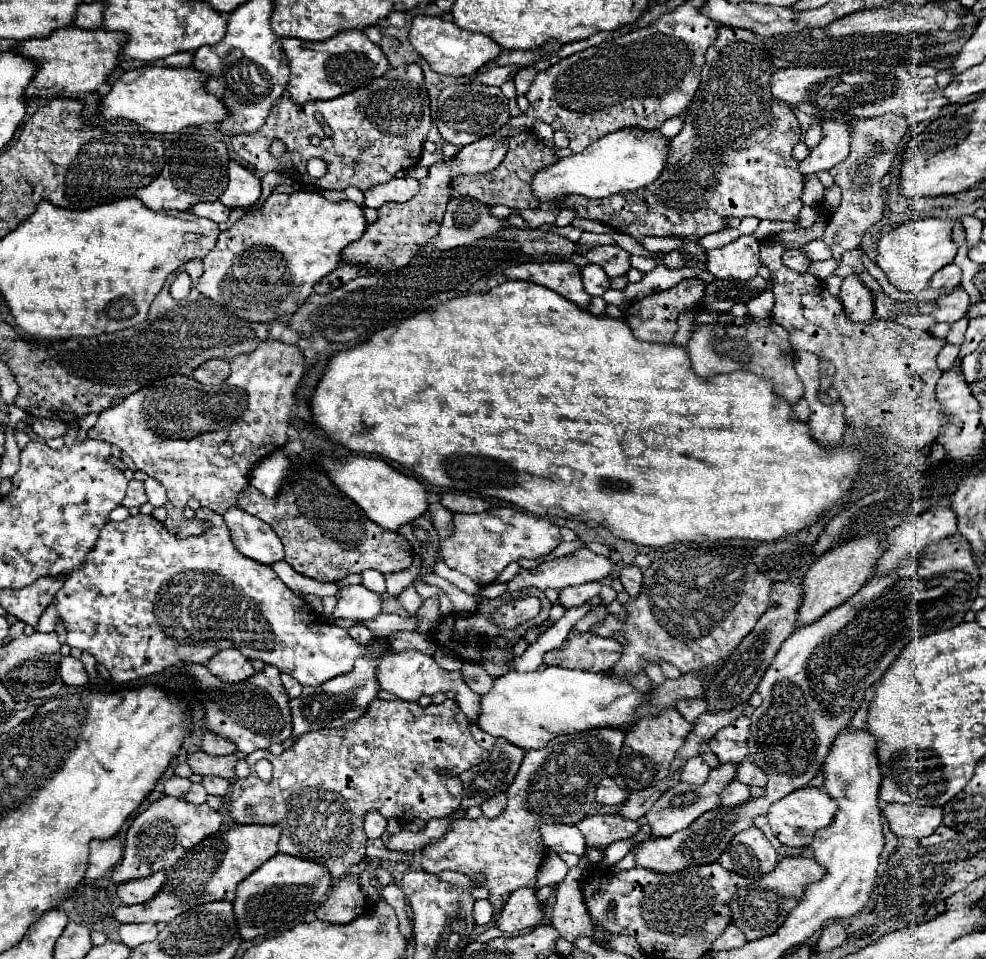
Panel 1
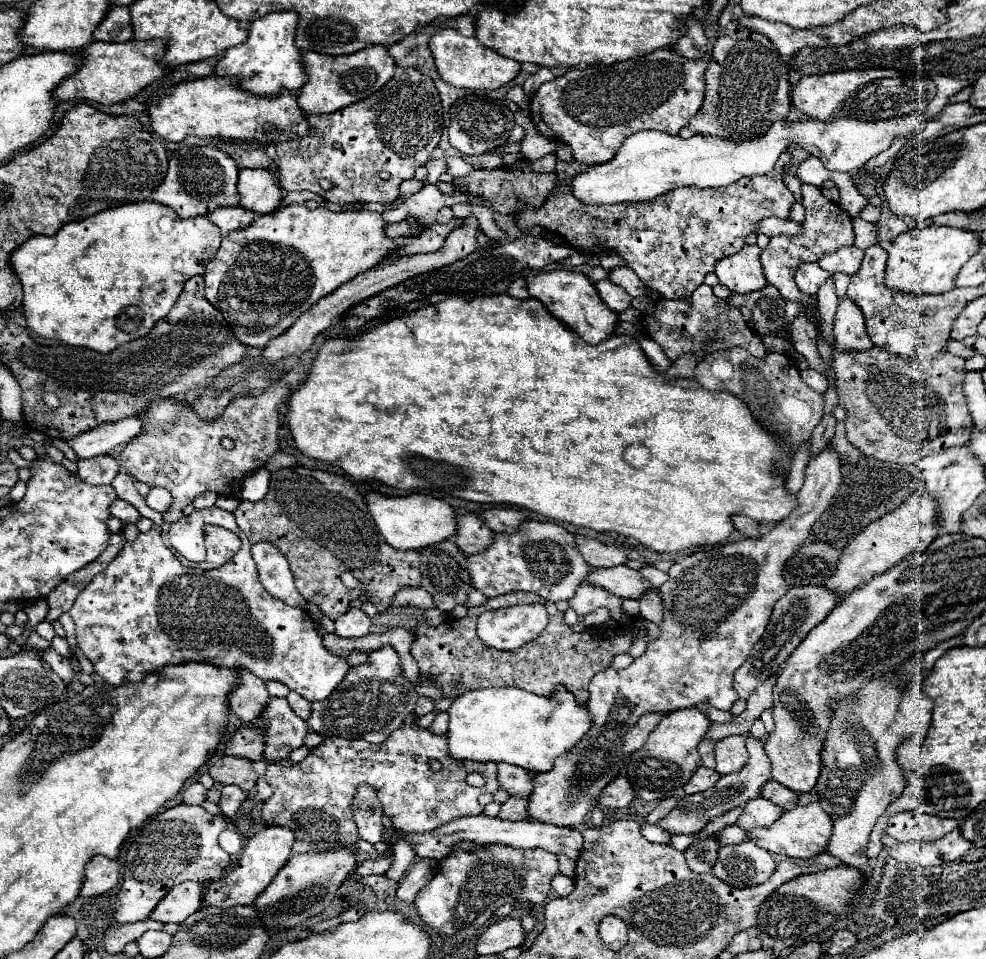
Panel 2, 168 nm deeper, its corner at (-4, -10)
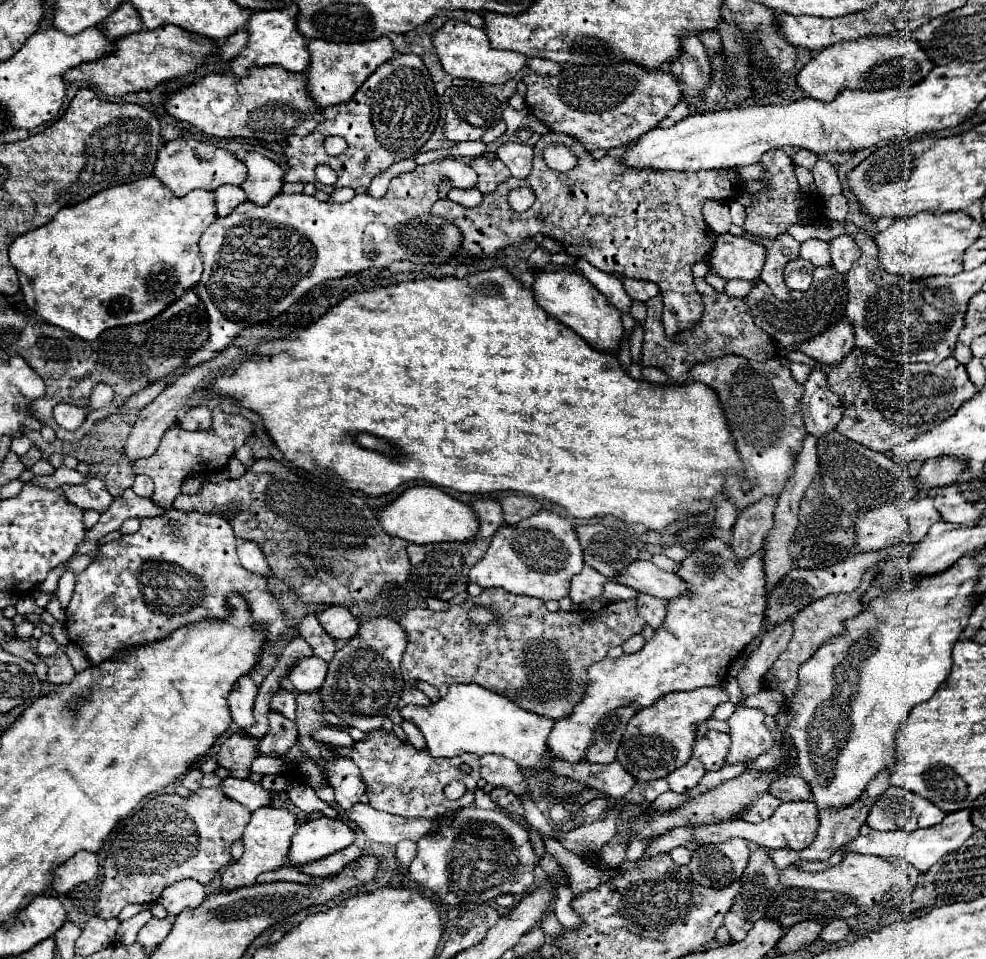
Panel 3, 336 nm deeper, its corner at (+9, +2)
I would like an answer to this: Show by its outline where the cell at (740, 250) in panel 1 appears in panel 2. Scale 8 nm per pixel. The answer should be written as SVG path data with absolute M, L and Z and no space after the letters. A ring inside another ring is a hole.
M744 244L740 252L720 260L714 270L720 284L738 294L764 288L766 276L760 264L760 252L756 244Z

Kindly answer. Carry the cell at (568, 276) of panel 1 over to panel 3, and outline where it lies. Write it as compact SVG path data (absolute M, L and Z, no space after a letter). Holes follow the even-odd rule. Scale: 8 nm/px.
M541 270L535 272L535 282L533 282L533 296L535 302L555 320L571 328L575 334L585 338L593 348L597 350L617 350L619 340L623 336L623 324L621 324L621 314L617 308L609 304L609 300L585 280L579 272L567 272L567 270Z

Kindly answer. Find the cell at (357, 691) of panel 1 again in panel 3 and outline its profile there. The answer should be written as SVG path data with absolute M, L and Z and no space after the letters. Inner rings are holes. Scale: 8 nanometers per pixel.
M373 618L361 624L357 634L345 646L341 646L335 658L329 662L327 680L317 690L323 708L339 716L347 726L359 728L363 732L381 728L383 720L391 712L391 706L397 706L405 686L399 668L405 646L407 636L395 620Z

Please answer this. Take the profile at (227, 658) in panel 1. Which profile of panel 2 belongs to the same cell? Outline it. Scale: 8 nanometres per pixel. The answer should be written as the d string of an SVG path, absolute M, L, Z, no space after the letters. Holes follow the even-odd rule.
M248 670L240 672L240 684L230 694L230 708L242 720L242 724L252 724L266 708L270 696L266 684Z

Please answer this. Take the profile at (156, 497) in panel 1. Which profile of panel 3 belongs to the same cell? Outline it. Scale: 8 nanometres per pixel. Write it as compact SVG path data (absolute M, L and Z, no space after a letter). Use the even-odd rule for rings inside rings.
M135 476L133 492L137 496L153 496L153 480L149 480L149 476Z

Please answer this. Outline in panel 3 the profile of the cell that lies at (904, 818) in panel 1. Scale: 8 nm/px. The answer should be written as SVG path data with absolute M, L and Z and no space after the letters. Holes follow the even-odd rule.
M887 788L881 798L875 800L867 824L873 830L919 830L939 824L945 812L929 800L905 790Z

